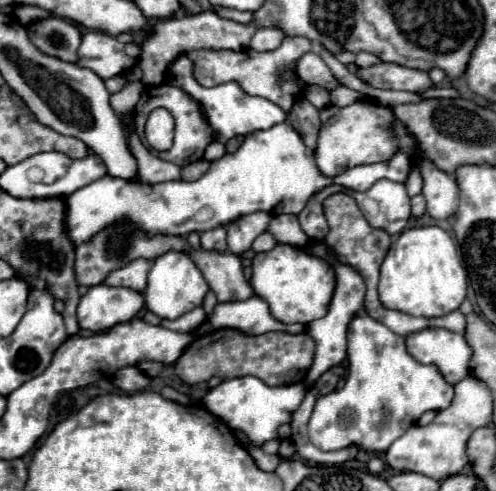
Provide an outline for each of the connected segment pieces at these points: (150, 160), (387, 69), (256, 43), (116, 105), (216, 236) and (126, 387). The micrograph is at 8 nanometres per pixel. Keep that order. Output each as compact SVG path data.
M129 134L129 148L131 148L131 154L137 158L139 178L143 182L159 184L159 182L181 180L181 168L177 164L171 164L171 162L151 156L149 150L141 144L137 134Z
M379 62L369 68L357 68L355 76L361 78L371 88L381 88L381 90L421 92L433 86L427 72L405 68L399 64L389 64L389 62Z
M271 26L271 28L257 28L253 38L251 38L249 48L259 50L259 52L275 50L283 42L283 38L285 38L285 32L281 28L275 28L275 26Z
M131 82L123 90L119 90L117 94L113 94L111 96L111 108L115 110L115 114L117 116L123 116L127 112L133 112L135 110L135 104L139 102L141 90L143 90L143 84L141 82Z
M213 228L207 232L201 232L201 248L205 250L217 250L217 252L227 252L227 240L225 240L225 228Z
M127 366L127 368L121 368L119 372L115 372L113 376L113 384L117 388L121 388L123 392L127 394L133 394L133 392L139 392L143 390L151 380L137 368L137 366Z

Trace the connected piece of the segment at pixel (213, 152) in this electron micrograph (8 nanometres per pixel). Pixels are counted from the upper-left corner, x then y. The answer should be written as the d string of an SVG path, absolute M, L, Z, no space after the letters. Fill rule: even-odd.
M213 140L209 146L207 146L207 150L205 150L205 160L209 160L209 162L213 162L213 160L217 160L217 158L221 158L225 154L225 146L221 144L221 142L217 142L217 140Z

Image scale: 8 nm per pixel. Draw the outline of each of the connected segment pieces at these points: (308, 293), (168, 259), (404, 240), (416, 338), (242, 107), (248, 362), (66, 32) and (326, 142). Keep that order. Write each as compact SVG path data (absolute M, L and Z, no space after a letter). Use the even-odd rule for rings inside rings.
M277 244L269 252L255 254L251 262L251 288L253 292L267 300L271 314L283 324L309 324L327 314L333 290L335 290L335 270L329 262L307 254L301 248L289 244Z
M171 250L153 262L153 268L149 270L149 276L147 276L147 288L143 292L143 298L145 298L145 306L153 314L157 314L159 318L175 320L185 312L189 312L191 308L201 306L207 292L209 292L209 284L199 272L199 268L193 264L193 260L183 252Z
M439 226L409 228L391 244L385 262L381 264L379 300L385 308L399 310L411 316L437 318L461 306L467 296L467 272L457 254L455 242Z
M425 328L407 336L407 350L421 364L435 364L449 384L457 384L469 374L471 348L461 334Z
M179 56L167 70L167 82L175 84L177 88L183 88L185 82L185 92L203 108L205 120L209 122L211 130L219 136L221 142L227 142L235 136L247 136L255 130L267 130L275 124L281 124L283 120L287 120L287 114L275 106L273 102L265 100L265 98L257 98L257 96L249 96L247 92L243 92L239 88L237 82L227 82L227 84L219 84L213 88L205 88L201 84L197 84L197 80L193 78L193 70L191 70L191 60L187 56Z
M215 330L213 334L205 334L195 338L183 352L183 356L175 362L175 372L185 384L199 384L207 382L211 376L221 376L221 378L239 378L239 376L255 376L261 378L269 386L283 386L283 384L293 384L303 380L305 372L313 364L315 356L315 342L309 334L297 334L289 336L287 332L267 332L263 336L247 336L239 330Z
M51 16L45 20L31 22L27 26L29 40L49 56L65 62L77 62L77 48L81 44L81 34L77 26L69 20Z
M359 100L345 108L327 106L321 110L321 120L327 120L327 122L321 126L321 132L319 132L315 162L325 176L337 176L339 172L345 172L347 168L353 168L359 164L391 160L391 156L395 156L395 152L399 150L397 136L391 134L389 130L393 112L387 106L379 106L371 100Z

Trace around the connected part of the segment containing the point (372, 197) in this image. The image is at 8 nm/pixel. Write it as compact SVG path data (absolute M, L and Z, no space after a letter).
M379 180L365 192L349 190L357 200L359 210L373 228L381 228L389 234L399 234L411 216L411 198L405 184Z

